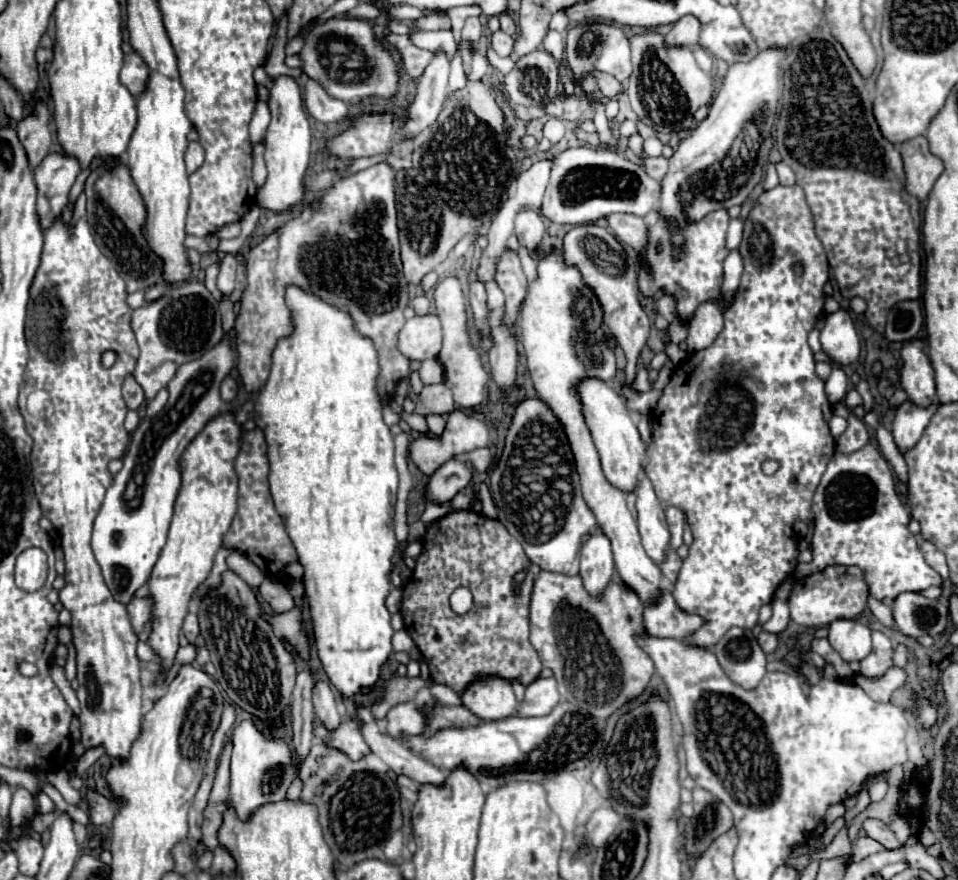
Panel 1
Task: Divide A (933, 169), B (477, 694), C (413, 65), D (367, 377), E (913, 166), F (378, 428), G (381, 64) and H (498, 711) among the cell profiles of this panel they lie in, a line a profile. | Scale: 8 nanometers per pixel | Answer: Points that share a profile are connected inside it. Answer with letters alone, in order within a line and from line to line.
A E
B H
C
D F
G

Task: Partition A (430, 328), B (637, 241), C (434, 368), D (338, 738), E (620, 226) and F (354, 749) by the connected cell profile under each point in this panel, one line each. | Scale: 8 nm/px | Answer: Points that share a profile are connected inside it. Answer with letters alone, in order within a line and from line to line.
A
B E
C
D F

